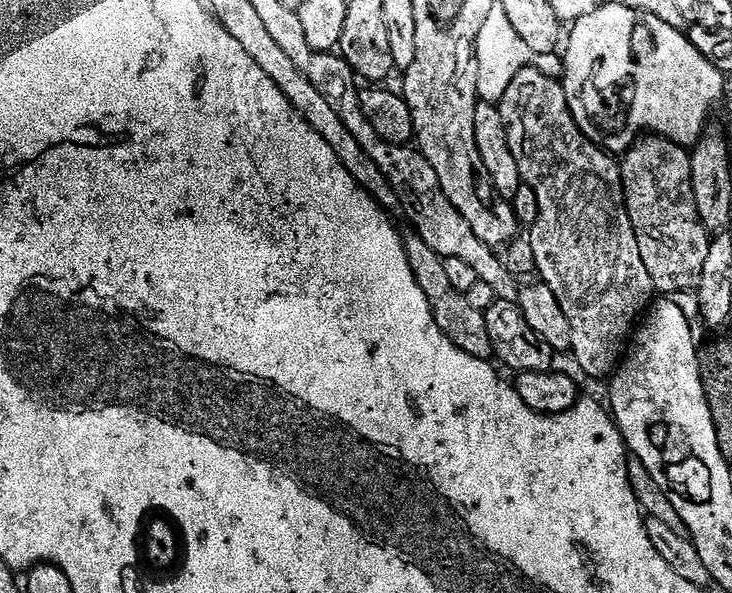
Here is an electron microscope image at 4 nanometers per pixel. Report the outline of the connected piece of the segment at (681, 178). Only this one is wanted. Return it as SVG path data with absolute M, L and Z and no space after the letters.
M644 134L623 153L619 165L624 201L653 289L660 294L699 289L702 270L706 266L710 233L701 222L698 206L694 202L689 149L664 136Z

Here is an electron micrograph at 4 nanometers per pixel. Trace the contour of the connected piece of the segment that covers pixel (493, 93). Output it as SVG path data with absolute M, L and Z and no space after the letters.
M495 7L490 12L483 27L479 42L476 44L477 68L479 70L479 82L477 95L485 104L498 104L509 89L510 82L517 77L524 68L534 67L549 77L551 80L563 81L565 76L565 64L563 57L559 54L536 54L526 45L517 33L514 26L510 24L510 18L500 7Z

